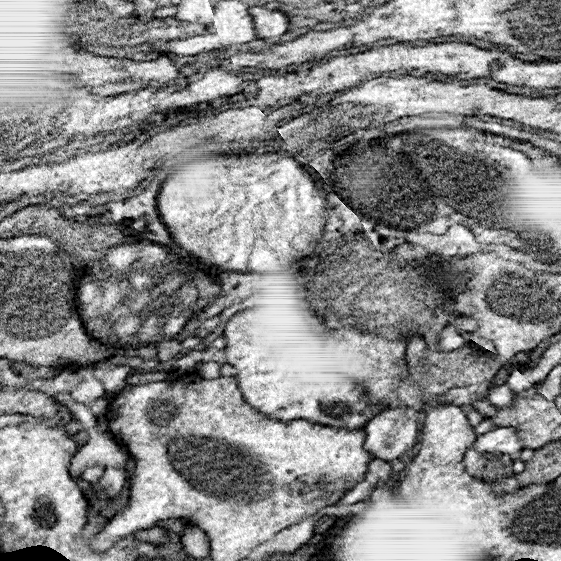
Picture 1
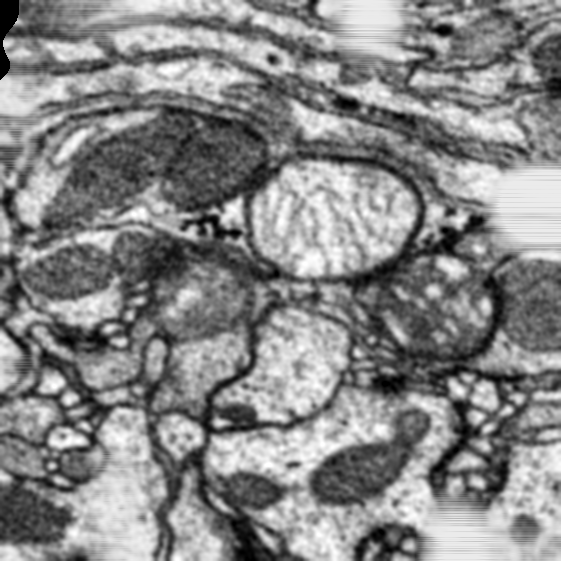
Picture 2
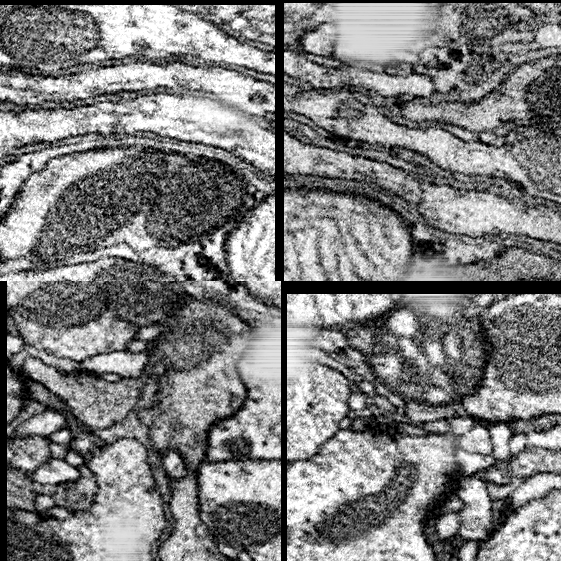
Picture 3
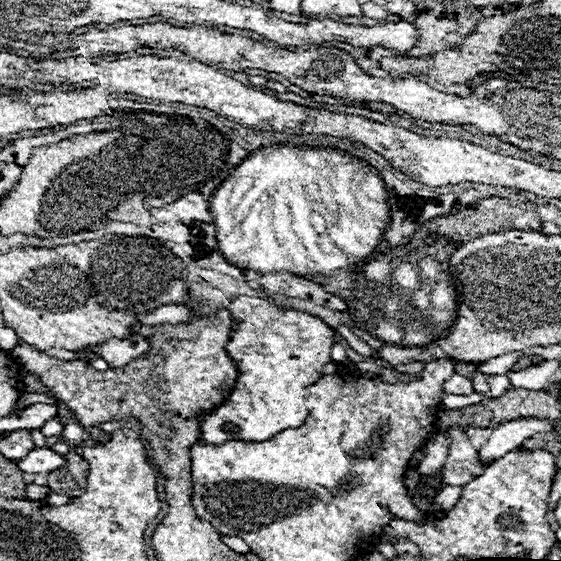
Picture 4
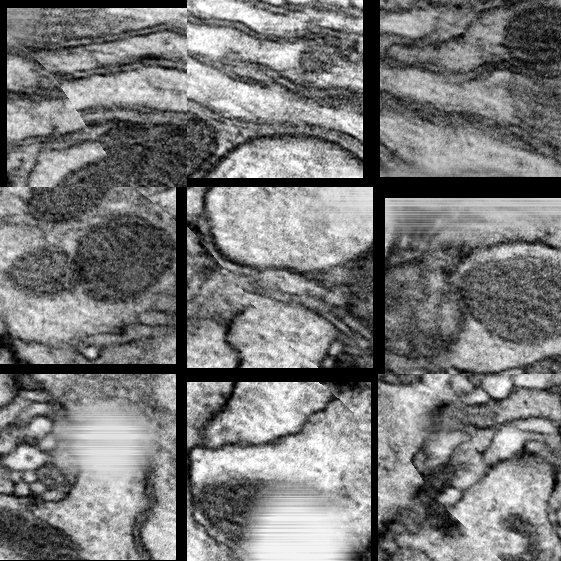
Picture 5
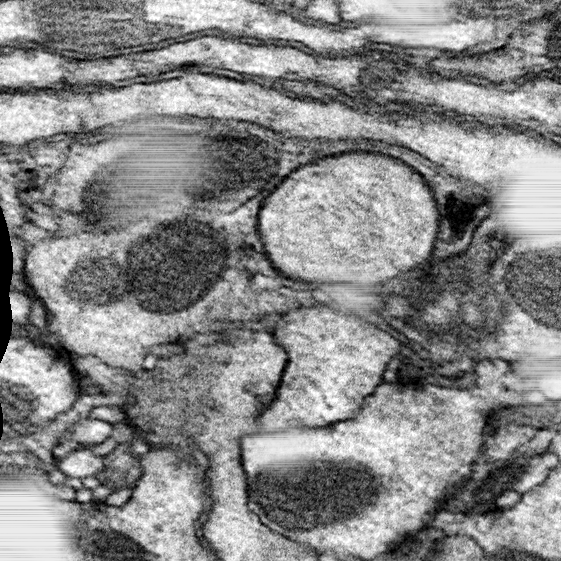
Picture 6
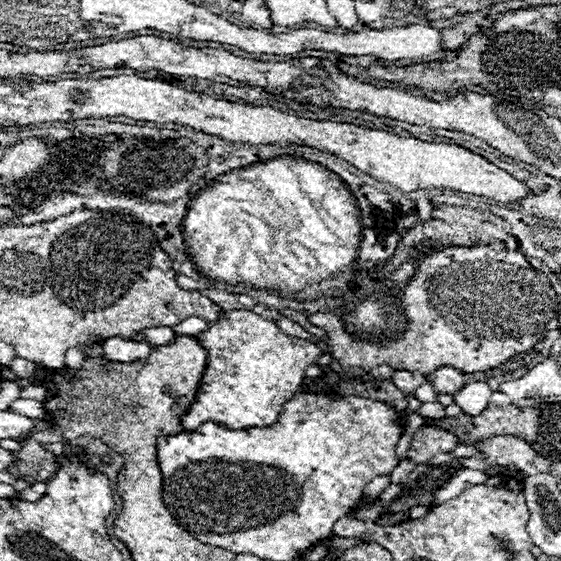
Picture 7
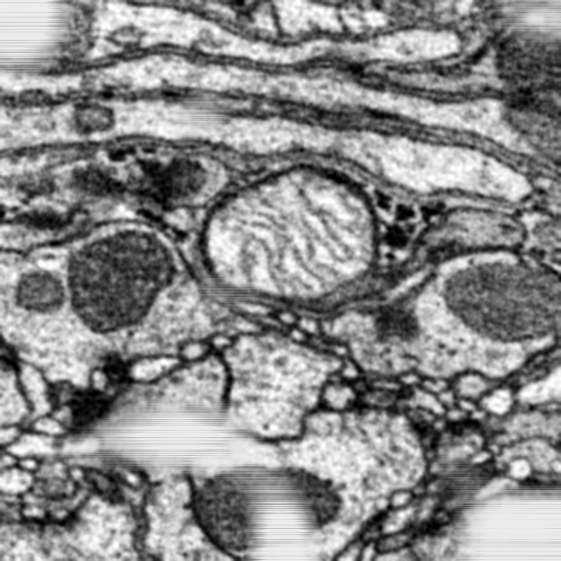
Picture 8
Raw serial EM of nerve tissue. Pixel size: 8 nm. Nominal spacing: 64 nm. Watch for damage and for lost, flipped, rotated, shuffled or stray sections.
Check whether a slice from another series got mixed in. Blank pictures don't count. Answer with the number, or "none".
none

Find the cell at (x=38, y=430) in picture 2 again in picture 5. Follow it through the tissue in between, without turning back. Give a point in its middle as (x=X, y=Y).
(x=5, y=443)

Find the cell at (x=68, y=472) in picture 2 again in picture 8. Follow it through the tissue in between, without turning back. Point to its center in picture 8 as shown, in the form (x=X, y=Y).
(x=51, y=480)

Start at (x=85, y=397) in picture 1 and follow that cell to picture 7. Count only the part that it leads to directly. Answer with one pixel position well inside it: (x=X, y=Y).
(x=426, y=394)

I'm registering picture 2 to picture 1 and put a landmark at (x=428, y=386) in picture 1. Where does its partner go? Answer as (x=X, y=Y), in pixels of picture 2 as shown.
(x=144, y=387)

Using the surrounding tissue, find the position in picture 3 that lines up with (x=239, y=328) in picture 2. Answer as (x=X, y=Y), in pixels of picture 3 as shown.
(x=233, y=361)

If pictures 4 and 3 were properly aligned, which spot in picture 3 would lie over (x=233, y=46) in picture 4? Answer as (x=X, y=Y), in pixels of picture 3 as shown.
(x=252, y=88)

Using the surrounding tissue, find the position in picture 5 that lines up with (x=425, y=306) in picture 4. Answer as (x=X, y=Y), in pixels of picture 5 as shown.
(x=434, y=319)

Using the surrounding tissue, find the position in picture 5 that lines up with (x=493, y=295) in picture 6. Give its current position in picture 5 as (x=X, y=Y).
(x=447, y=303)

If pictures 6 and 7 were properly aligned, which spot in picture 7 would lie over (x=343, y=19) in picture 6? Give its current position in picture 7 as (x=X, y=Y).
(x=277, y=25)

